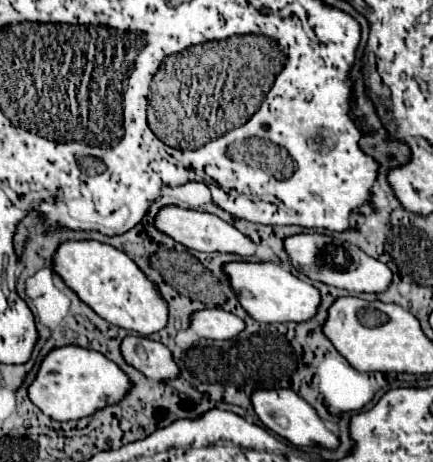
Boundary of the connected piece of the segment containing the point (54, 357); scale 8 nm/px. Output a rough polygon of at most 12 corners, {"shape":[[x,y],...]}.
{"shape":[[53,349],[29,387],[55,421],[121,403],[129,375],[99,351]]}

